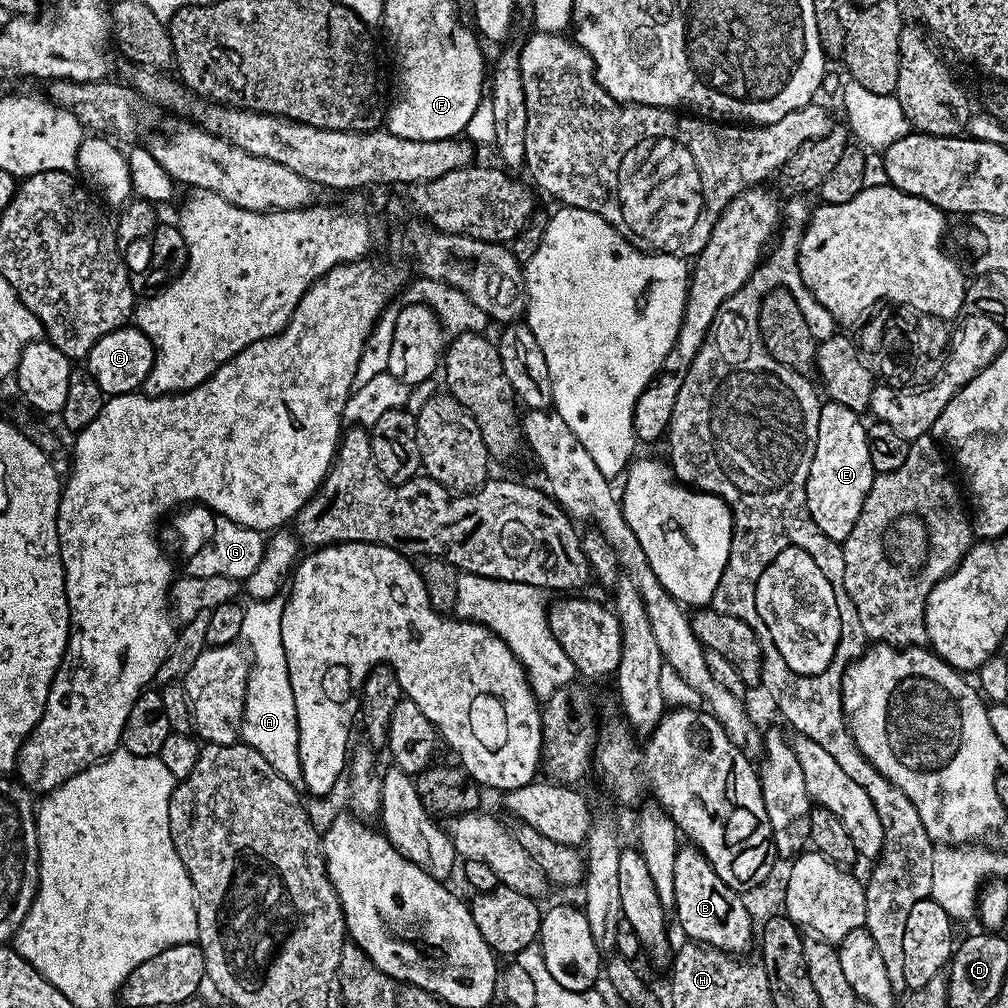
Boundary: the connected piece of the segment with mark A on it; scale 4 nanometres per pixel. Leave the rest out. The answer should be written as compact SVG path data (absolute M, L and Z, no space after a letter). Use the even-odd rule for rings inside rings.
M277 594L269 600L252 600L244 609L243 643L248 643L250 667L248 683L244 686L244 719L240 726L243 743L257 748L274 766L279 776L293 782L300 780L298 754L298 724L294 710L294 694L290 690L290 674L286 650L282 646L282 610L285 597ZM252 651L252 652L251 652Z

